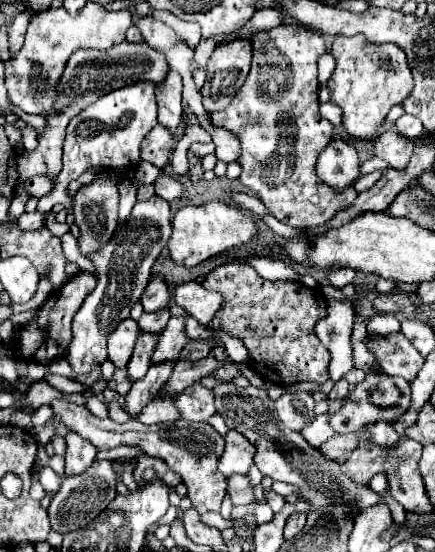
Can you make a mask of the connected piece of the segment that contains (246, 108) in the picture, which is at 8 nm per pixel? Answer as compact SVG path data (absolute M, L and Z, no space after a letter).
M278 25L264 33L252 35L252 69L246 77L242 89L236 93L232 103L224 111L212 113L212 123L218 127L226 127L234 131L242 145L240 165L242 175L240 181L248 189L252 189L260 201L268 207L268 211L280 219L282 223L292 227L306 225L324 225L332 219L340 209L348 207L356 199L356 191L350 187L344 193L336 193L328 187L320 177L316 177L316 161L324 145L332 139L332 125L322 121L318 113L318 71L316 61L322 53L326 53L324 35L314 33L302 25Z

